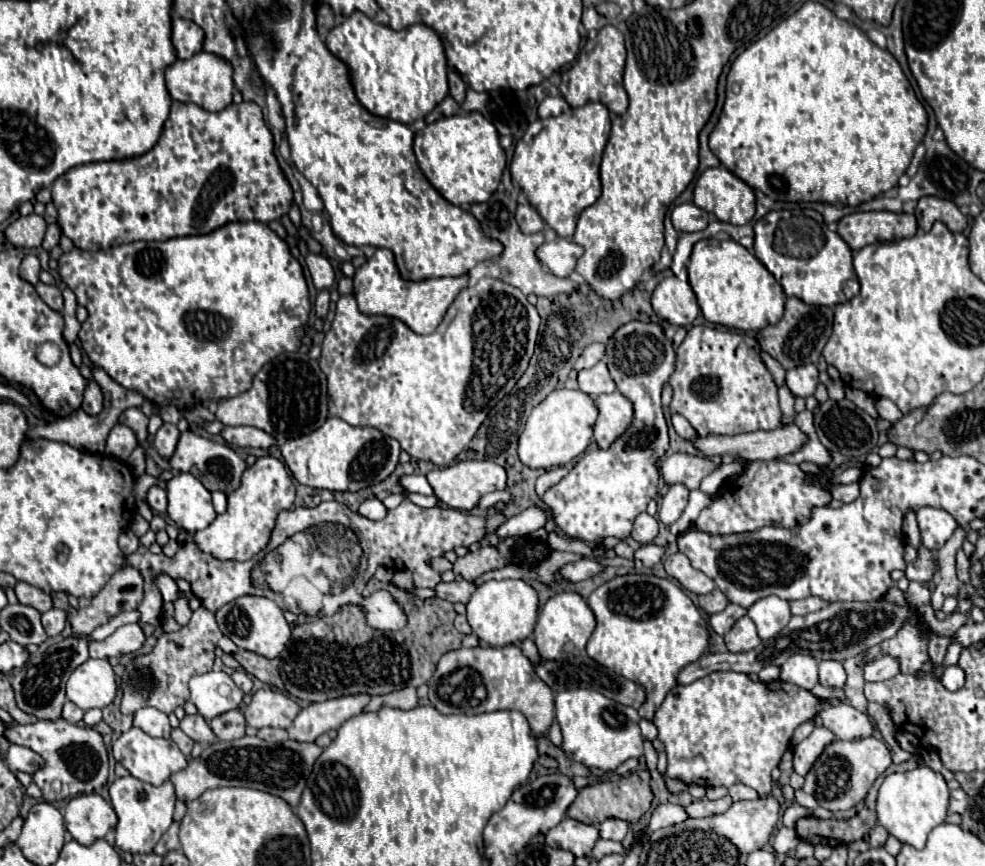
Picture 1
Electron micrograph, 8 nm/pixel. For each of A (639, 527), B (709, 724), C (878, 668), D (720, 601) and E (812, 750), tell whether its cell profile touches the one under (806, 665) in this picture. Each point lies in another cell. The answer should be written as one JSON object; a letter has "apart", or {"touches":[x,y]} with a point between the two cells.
{"A":"apart","B":{"touches":[794,684]},"C":"apart","D":"apart","E":"apart"}

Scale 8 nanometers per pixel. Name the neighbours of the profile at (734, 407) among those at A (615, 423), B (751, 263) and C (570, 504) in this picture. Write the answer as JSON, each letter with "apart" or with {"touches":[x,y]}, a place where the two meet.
{"A":"apart","B":{"touches":[732,329]},"C":{"touches":[674,366]}}

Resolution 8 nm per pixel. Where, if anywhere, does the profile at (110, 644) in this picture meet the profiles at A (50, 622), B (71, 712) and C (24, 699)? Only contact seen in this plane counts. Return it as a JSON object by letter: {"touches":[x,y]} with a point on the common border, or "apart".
{"A":"apart","B":"apart","C":{"touches":[108,635]}}

